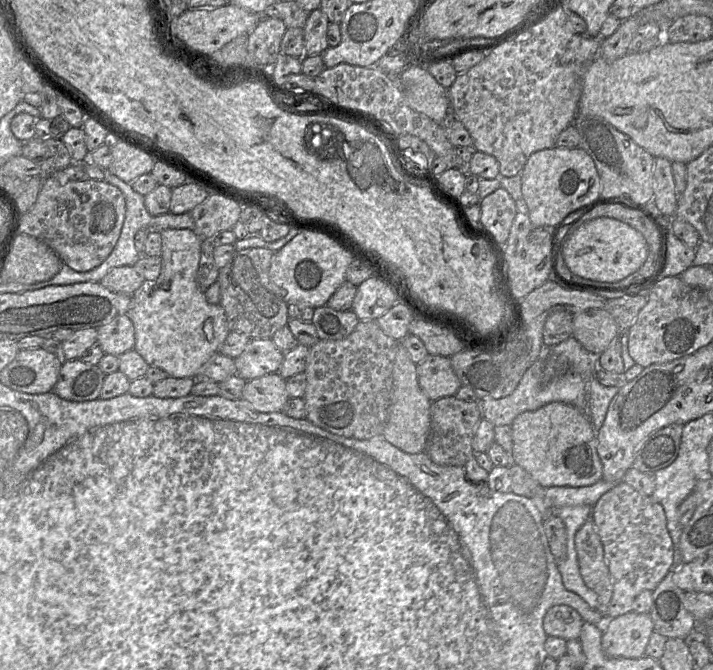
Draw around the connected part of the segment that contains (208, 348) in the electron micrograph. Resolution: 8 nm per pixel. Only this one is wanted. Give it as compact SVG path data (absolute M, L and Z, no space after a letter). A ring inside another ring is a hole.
M166 229L160 232L162 239L162 269L154 281L147 281L132 294L132 303L127 313L135 330L135 346L149 366L158 367L170 377L200 378L200 370L216 353L230 332L227 317L220 304L206 300L204 290L197 281L202 238L191 229Z

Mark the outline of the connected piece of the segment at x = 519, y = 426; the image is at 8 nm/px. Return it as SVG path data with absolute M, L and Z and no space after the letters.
M551 402L537 410L519 414L511 424L513 449L511 461L523 468L540 486L585 487L602 480L603 465L596 450L596 431L590 419L578 408Z

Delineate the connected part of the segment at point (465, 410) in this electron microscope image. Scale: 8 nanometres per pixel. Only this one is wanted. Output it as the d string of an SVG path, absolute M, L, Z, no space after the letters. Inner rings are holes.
M446 396L432 402L430 429L424 452L437 465L464 467L475 454L472 439L480 420L481 413L477 402L466 402L455 396Z

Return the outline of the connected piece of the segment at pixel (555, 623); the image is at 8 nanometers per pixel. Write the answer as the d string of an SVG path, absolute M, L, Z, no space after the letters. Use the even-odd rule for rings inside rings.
M557 605L551 607L543 619L543 629L547 636L568 640L578 640L583 626L583 619L571 607Z

